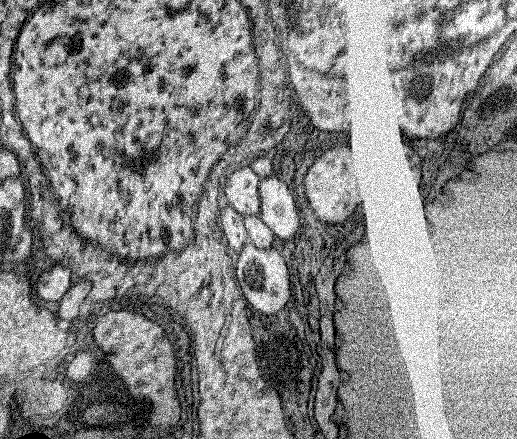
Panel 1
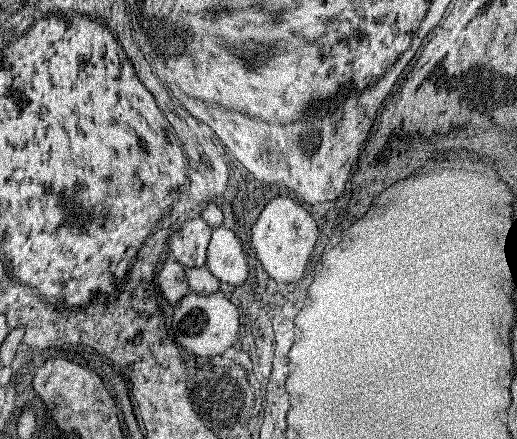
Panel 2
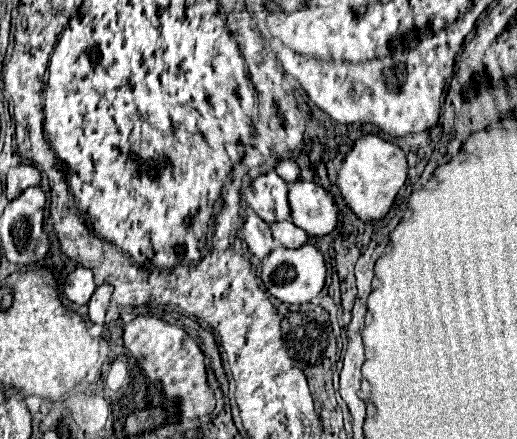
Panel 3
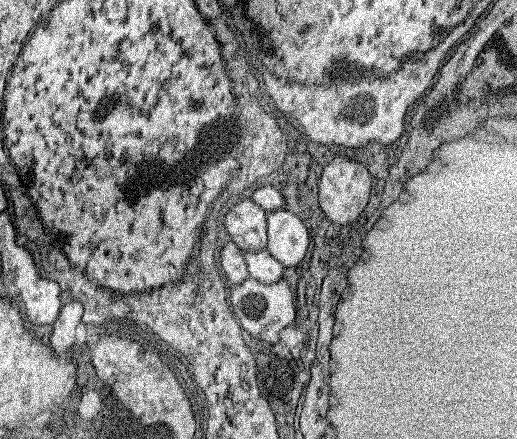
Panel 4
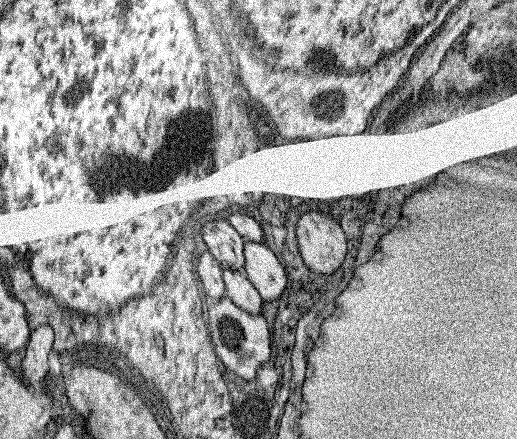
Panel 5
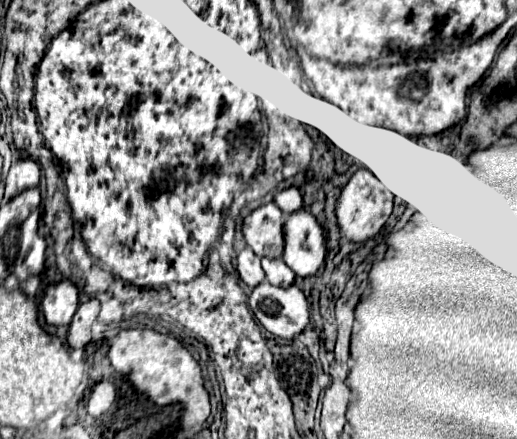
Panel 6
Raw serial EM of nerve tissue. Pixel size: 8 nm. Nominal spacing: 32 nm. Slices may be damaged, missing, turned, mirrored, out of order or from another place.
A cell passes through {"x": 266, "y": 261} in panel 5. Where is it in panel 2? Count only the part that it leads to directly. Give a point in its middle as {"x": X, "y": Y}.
{"x": 227, "y": 259}

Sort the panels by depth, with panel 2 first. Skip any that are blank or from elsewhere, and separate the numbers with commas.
2, 3, 1, 6, 4, 5

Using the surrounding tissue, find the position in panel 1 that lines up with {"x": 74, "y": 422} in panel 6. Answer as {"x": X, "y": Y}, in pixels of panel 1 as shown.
{"x": 53, "y": 378}

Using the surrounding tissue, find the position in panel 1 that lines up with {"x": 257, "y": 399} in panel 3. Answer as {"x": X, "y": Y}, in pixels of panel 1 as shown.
{"x": 221, "y": 422}

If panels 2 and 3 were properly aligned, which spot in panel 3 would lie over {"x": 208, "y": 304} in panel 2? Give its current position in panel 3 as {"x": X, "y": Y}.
{"x": 292, "y": 254}

